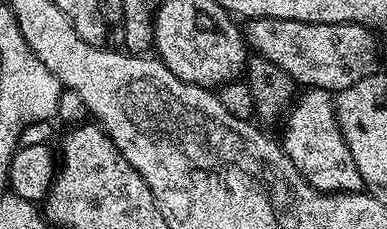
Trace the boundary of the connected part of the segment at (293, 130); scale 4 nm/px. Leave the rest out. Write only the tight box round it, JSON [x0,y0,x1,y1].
[280,89,363,194]

